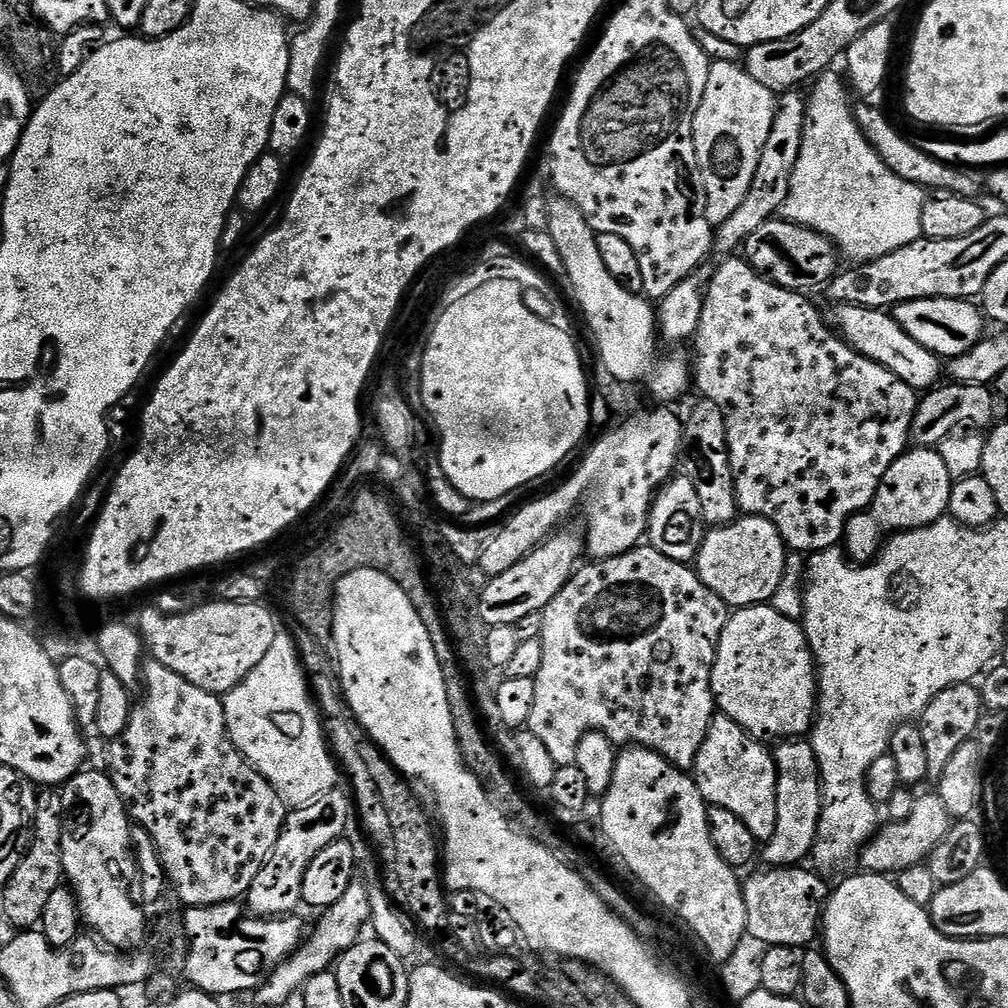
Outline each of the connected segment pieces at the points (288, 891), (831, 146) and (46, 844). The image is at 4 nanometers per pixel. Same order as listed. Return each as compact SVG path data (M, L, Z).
M333 790L327 792L326 795L320 796L313 804L305 804L302 808L291 809L286 818L286 822L282 826L282 834L278 838L278 842L274 846L274 850L270 854L270 858L266 862L266 866L262 866L262 870L258 870L258 878L254 878L254 882L250 886L246 897L246 908L253 917L256 918L283 918L297 911L296 907L302 904L302 878L306 878L306 870L310 866L310 862L314 862L314 857L322 850L326 850L326 846L330 846L330 842L341 839L345 835L344 832L348 828L348 819L353 819L354 804L350 799L347 791Z
M829 70L817 76L811 85L812 96L807 97L808 113L802 134L802 151L798 154L798 166L794 166L794 178L790 182L790 194L782 209L783 219L793 220L807 228L813 228L829 236L849 261L863 262L877 260L894 250L921 239L922 206L925 189L914 182L904 181L892 173L883 159L864 137L854 115L853 105L848 105L849 89L846 80L836 70Z
M44 790L36 797L36 809L32 819L32 838L28 853L18 862L18 870L2 886L4 892L4 916L20 930L32 930L39 925L42 910L46 910L46 901L54 890L62 887L65 879L62 862L62 834L66 805L59 791Z

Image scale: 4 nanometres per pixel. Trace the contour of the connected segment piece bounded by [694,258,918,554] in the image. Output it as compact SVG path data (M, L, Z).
M743 258L730 261L728 272L715 273L713 271L711 273L704 297L700 328L694 337L695 344L695 391L701 396L710 398L710 402L714 402L714 406L718 406L728 417L731 427L735 431L737 428L744 435L745 442L748 443L748 449L744 452L744 465L739 465L736 473L736 502L739 511L749 516L761 516L774 522L774 526L782 534L785 545L793 552L811 554L837 547L844 536L844 527L847 524L849 527L853 517L871 505L886 470L890 470L890 466L894 466L896 459L909 451L912 440L912 419L916 417L918 403L917 389L902 382L902 378L890 374L890 370L886 370L886 366L855 352L845 340L837 335L833 325L829 321L828 324L824 321L823 314L808 301L808 298L801 293L791 292L770 282L765 276L758 275Z

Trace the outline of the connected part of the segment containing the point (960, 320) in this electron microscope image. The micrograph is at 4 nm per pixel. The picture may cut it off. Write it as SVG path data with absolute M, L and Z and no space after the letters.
M922 298L911 300L905 304L897 304L894 315L898 326L918 342L918 346L926 346L935 356L951 358L966 354L977 342L983 340L986 335L986 317L979 307L971 299L965 298Z

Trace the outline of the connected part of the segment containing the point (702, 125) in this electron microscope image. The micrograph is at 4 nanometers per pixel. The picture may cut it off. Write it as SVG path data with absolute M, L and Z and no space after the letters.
M731 60L711 61L706 78L706 94L694 114L692 137L700 163L700 183L704 194L704 213L718 226L738 210L742 198L754 182L762 146L774 122L777 97L762 82L754 82L749 72Z

